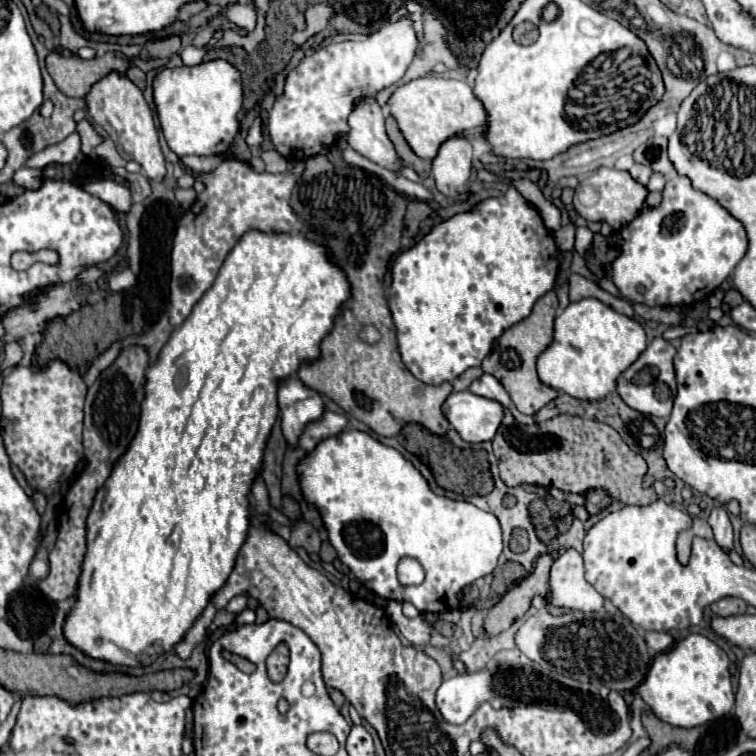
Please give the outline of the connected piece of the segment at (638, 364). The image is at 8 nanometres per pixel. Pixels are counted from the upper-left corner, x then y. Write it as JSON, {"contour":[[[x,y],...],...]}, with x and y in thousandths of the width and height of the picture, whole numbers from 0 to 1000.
{"contour":[[[866,447],[848,471],[816,500],[816,521],[824,526],[829,537],[835,537],[843,545],[861,548],[861,550],[882,550],[890,537],[893,526],[893,492],[890,492],[890,471],[893,460],[877,450]]]}

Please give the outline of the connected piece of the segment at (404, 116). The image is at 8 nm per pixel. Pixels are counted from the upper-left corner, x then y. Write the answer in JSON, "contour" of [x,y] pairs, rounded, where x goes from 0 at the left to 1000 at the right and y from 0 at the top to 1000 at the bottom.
{"contour":[[[554,103],[530,116],[525,116],[515,132],[517,151],[525,156],[525,164],[554,209],[573,212],[594,183],[634,183],[644,180],[644,148],[636,132],[626,124],[626,116],[610,106],[597,103]]]}

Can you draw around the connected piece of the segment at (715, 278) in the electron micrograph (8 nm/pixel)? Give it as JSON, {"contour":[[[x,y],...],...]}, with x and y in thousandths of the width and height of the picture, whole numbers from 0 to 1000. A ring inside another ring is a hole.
{"contour":[[[888,233],[877,249],[877,265],[866,275],[851,275],[837,294],[824,299],[816,310],[821,325],[819,341],[808,349],[811,376],[832,399],[848,399],[856,405],[896,405],[914,402],[935,394],[956,370],[964,368],[970,354],[988,333],[988,307],[983,296],[967,286],[946,262],[917,249],[906,233]]]}

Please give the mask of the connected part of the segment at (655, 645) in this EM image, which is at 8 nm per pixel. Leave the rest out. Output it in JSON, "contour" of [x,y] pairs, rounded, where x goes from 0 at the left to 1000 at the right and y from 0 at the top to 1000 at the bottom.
{"contour":[[[858,833],[853,836],[853,849],[856,849],[856,857],[858,857],[858,865],[866,868],[877,860],[882,860],[885,854],[890,854],[890,841],[882,839],[882,836],[866,836],[866,833]]]}

